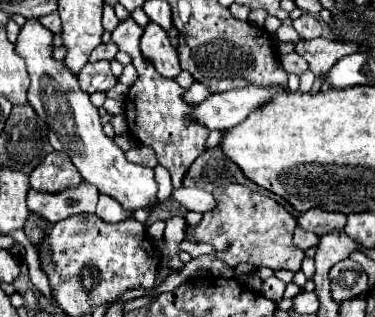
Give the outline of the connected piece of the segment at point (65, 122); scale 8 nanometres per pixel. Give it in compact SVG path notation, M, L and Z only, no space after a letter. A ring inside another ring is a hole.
M29 19L19 33L17 39L17 53L25 59L27 71L31 77L31 85L27 89L27 99L37 115L45 121L49 129L49 143L57 151L63 149L69 155L71 163L77 167L81 177L97 187L101 195L115 199L123 209L135 211L141 207L153 207L159 203L157 199L157 181L153 177L153 169L135 165L125 159L125 153L103 133L101 119L97 107L91 105L89 95L81 91L77 77L65 67L63 61L55 61L51 57L53 51L53 33L37 23L37 19ZM71 111L73 111L73 125L71 125Z

